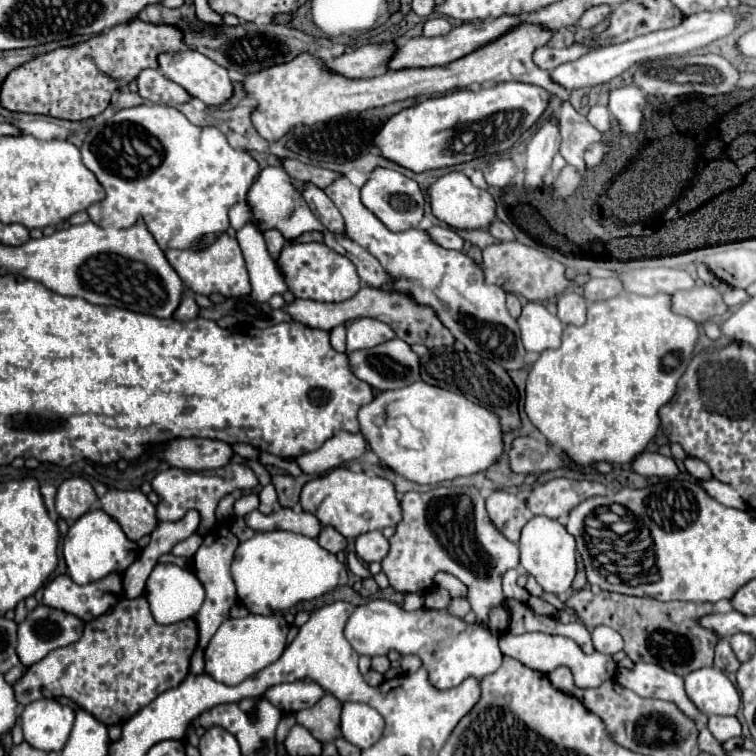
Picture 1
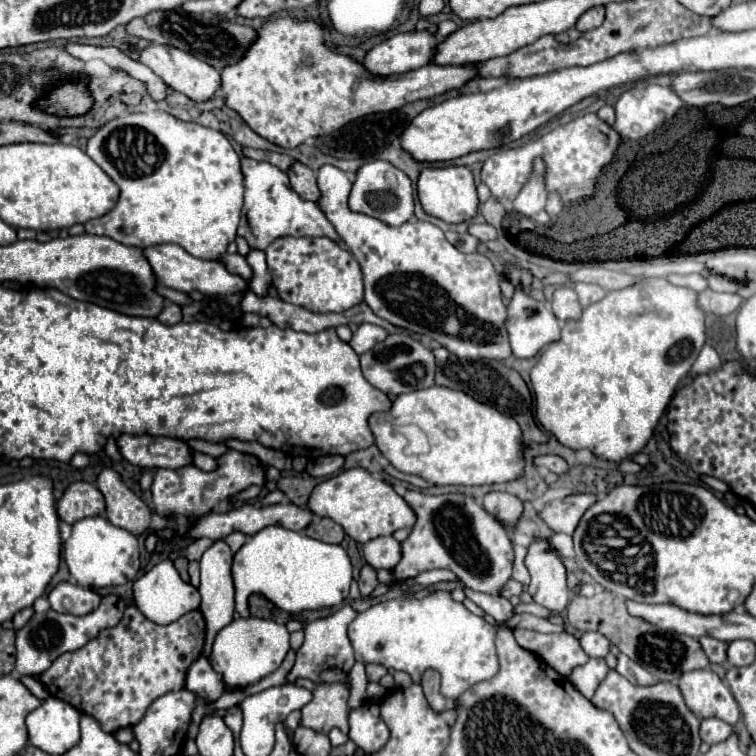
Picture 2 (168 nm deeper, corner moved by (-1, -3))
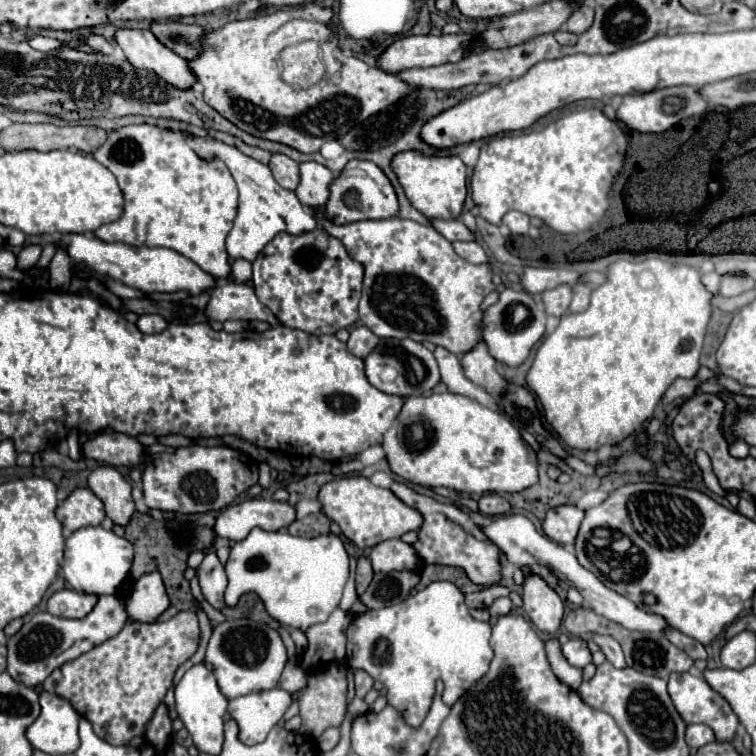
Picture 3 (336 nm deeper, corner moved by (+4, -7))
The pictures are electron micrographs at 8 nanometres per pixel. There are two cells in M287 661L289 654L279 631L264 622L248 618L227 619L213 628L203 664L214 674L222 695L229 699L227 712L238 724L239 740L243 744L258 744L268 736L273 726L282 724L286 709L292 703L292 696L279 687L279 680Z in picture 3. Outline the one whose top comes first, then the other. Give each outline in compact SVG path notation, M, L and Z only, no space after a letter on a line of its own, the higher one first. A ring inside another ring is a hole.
M248 618L224 620L213 628L203 664L214 674L218 689L229 700L279 687L284 667L289 661L286 645L277 629Z
M282 688L251 692L229 700L227 712L239 729L239 740L253 745L263 741L273 726L282 724L292 696Z

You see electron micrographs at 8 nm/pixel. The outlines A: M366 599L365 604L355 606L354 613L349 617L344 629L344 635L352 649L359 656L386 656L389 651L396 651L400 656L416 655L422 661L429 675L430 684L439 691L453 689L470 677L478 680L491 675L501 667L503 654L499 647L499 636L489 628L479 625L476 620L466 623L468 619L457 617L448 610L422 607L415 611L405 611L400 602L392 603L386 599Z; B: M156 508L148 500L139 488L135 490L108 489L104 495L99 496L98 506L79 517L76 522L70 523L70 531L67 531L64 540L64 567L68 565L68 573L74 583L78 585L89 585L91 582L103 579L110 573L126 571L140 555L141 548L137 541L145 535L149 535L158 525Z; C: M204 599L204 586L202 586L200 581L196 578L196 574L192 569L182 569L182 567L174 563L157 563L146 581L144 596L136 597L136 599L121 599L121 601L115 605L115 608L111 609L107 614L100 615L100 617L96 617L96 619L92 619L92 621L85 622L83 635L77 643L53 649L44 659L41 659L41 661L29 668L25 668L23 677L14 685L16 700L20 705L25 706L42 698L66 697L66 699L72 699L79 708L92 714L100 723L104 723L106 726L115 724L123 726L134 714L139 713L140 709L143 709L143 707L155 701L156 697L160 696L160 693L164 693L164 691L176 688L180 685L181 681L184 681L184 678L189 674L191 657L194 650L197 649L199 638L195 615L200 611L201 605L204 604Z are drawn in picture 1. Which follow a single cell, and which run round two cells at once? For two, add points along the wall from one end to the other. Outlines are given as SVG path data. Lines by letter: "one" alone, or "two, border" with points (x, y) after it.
A: one
B: two, border (97, 506), (117, 524), (135, 542)
C: two, border (144, 595), (151, 615), (160, 624), (175, 623), (189, 617), (194, 618)

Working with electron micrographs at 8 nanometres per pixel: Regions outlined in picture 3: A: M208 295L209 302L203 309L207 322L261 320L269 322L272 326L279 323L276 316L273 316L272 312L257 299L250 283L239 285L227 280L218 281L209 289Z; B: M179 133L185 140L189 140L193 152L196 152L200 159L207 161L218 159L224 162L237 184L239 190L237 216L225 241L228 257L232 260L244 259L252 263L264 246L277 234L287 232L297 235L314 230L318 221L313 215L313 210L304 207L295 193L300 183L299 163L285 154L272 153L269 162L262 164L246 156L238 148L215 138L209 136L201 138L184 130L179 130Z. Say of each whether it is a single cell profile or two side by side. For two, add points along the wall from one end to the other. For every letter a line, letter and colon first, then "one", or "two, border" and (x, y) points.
A: one
B: two, border (267, 164), (273, 178), (283, 187), (294, 191)

